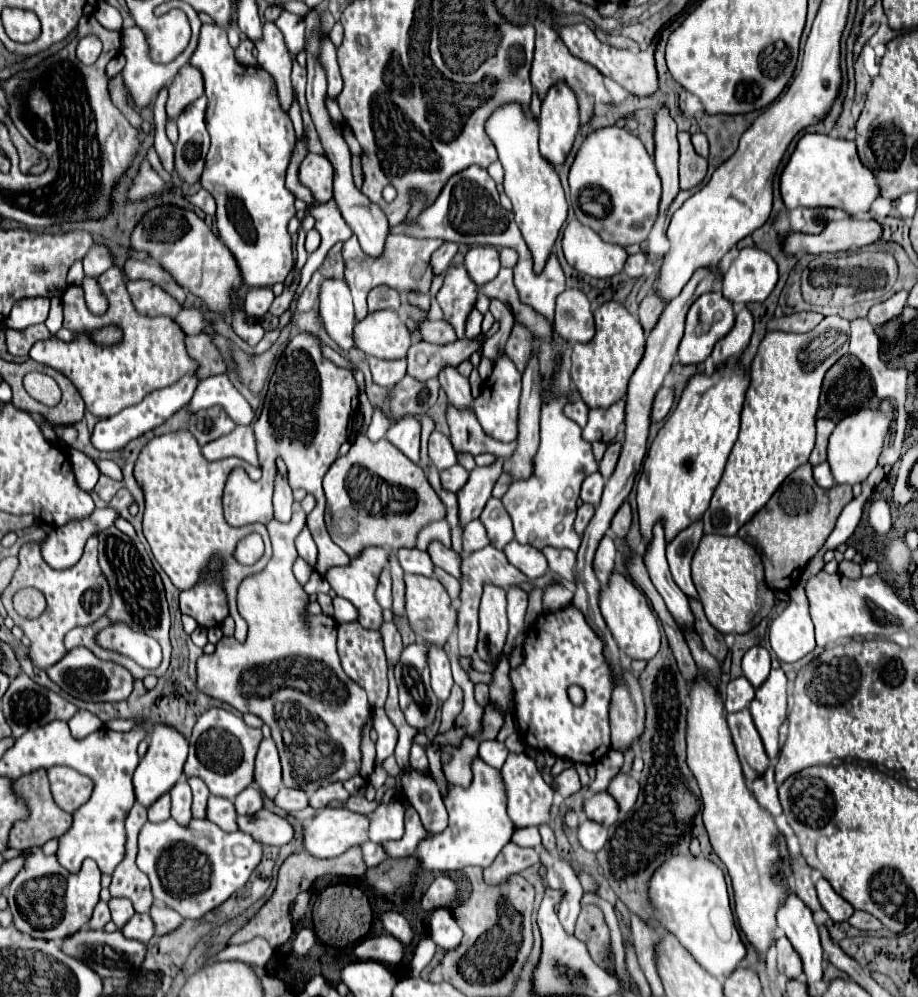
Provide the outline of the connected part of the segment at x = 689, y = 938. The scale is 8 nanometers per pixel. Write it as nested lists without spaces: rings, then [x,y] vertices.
[[[683,855],[671,857],[649,881],[649,897],[653,907],[663,913],[665,927],[695,957],[695,961],[717,979],[727,979],[745,959],[747,945],[735,925],[725,873],[711,861]]]

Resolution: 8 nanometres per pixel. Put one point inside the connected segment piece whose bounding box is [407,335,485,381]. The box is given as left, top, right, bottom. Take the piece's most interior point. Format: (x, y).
(424, 360)

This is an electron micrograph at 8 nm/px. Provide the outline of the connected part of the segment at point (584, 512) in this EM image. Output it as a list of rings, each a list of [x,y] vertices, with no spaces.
[[[583,503],[579,509],[577,509],[577,519],[575,519],[575,531],[579,533],[579,535],[583,535],[583,531],[585,531],[585,527],[589,525],[589,521],[591,521],[591,517],[595,515],[595,507],[593,505],[587,505],[587,503]]]

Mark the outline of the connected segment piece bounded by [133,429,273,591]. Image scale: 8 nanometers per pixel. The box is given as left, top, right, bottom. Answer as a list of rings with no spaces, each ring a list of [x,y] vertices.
[[[179,429],[179,433],[169,433],[152,439],[141,450],[137,461],[135,461],[135,479],[139,483],[139,487],[143,489],[145,495],[145,515],[143,515],[143,533],[151,545],[151,551],[155,555],[155,559],[159,561],[159,565],[163,567],[163,571],[169,575],[169,579],[173,581],[173,585],[183,591],[189,589],[197,583],[197,577],[201,573],[201,569],[209,563],[211,555],[221,553],[227,561],[229,567],[237,567],[231,559],[231,553],[235,549],[235,545],[251,535],[251,532],[258,532],[263,541],[265,541],[265,555],[263,555],[263,563],[261,567],[265,567],[265,563],[269,563],[269,555],[273,555],[271,551],[271,543],[269,543],[269,533],[267,528],[260,523],[247,525],[245,527],[234,528],[227,525],[225,517],[223,517],[223,507],[221,507],[221,495],[223,495],[223,485],[227,475],[231,473],[233,467],[243,467],[249,477],[253,481],[261,479],[261,469],[253,467],[249,463],[245,463],[239,457],[229,457],[229,459],[221,459],[221,461],[207,461],[201,453],[201,445],[197,445],[197,439],[191,435],[189,429]]]

